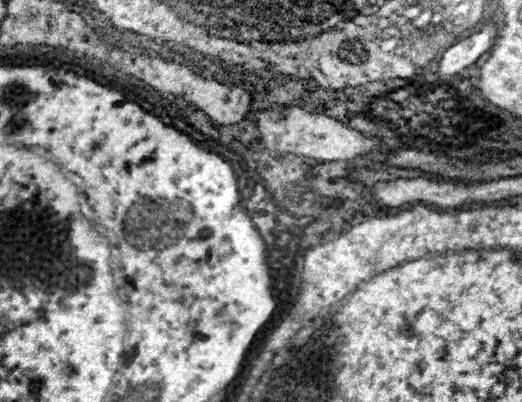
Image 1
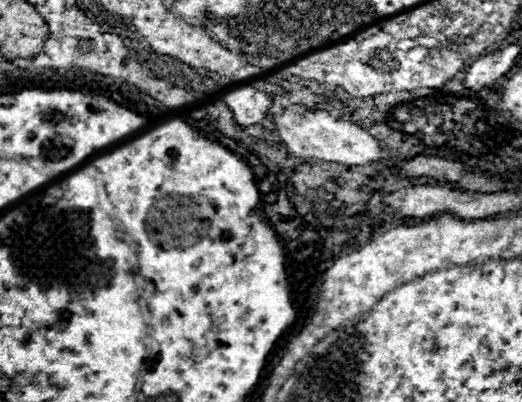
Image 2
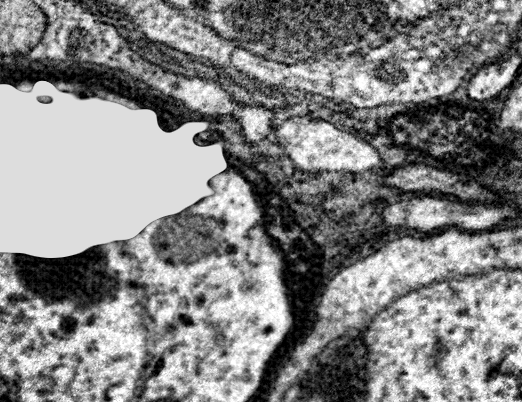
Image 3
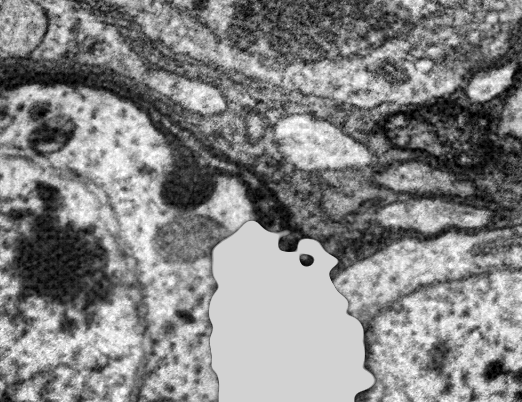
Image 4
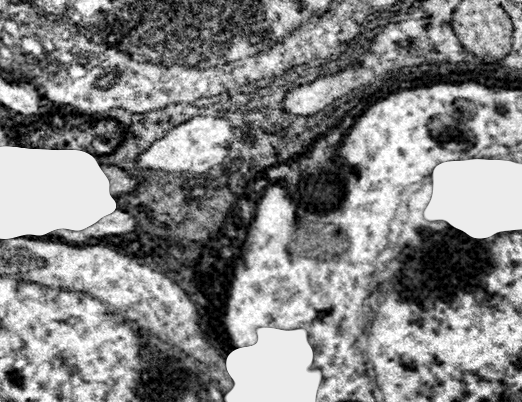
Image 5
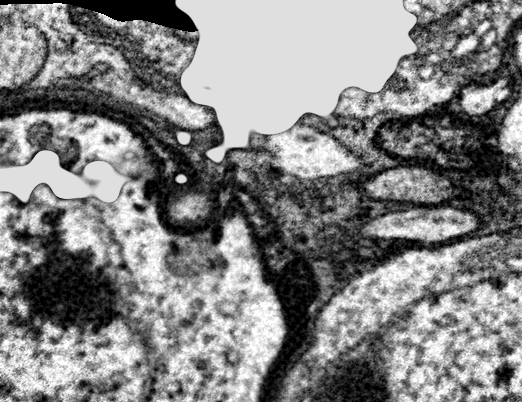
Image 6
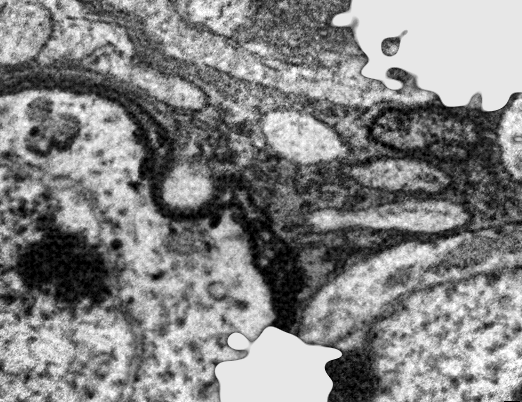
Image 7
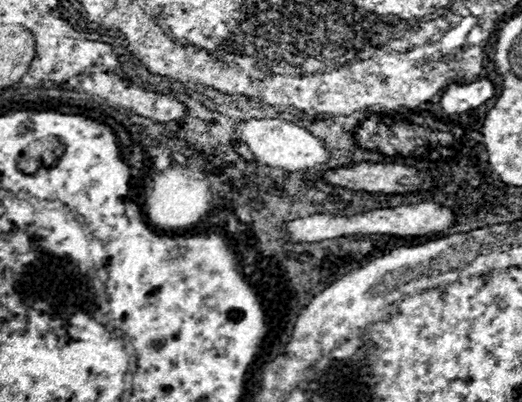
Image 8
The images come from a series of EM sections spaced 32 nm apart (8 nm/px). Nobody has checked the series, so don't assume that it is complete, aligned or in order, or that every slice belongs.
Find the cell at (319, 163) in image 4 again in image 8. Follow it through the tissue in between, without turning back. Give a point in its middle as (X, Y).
(278, 144)

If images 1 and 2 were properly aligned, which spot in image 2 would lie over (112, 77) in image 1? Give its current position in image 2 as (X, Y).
(153, 107)

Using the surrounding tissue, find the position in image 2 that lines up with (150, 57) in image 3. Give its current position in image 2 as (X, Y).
(156, 70)

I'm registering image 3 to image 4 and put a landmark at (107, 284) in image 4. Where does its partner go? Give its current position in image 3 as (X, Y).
(107, 284)

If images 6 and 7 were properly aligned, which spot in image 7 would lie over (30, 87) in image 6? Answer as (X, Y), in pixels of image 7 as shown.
(32, 63)

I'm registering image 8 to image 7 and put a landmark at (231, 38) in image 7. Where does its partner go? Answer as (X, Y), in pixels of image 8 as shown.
(214, 50)

